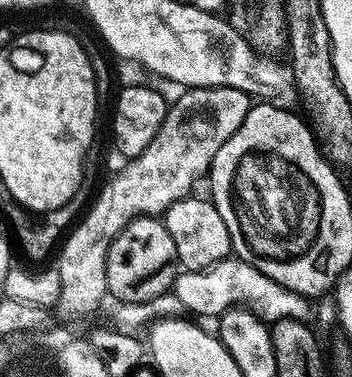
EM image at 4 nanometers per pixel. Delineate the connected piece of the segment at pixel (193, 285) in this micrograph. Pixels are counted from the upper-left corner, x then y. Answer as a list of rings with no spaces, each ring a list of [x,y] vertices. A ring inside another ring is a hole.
[[[226,257],[224,261],[218,261],[208,269],[193,269],[180,272],[173,286],[173,294],[191,313],[200,313],[203,317],[218,318],[226,309],[248,309],[253,315],[257,315],[261,321],[274,323],[281,319],[293,319],[294,321],[310,322],[312,298],[303,297],[299,293],[289,291],[281,287],[269,275],[257,271],[249,263],[245,263],[240,257]]]

